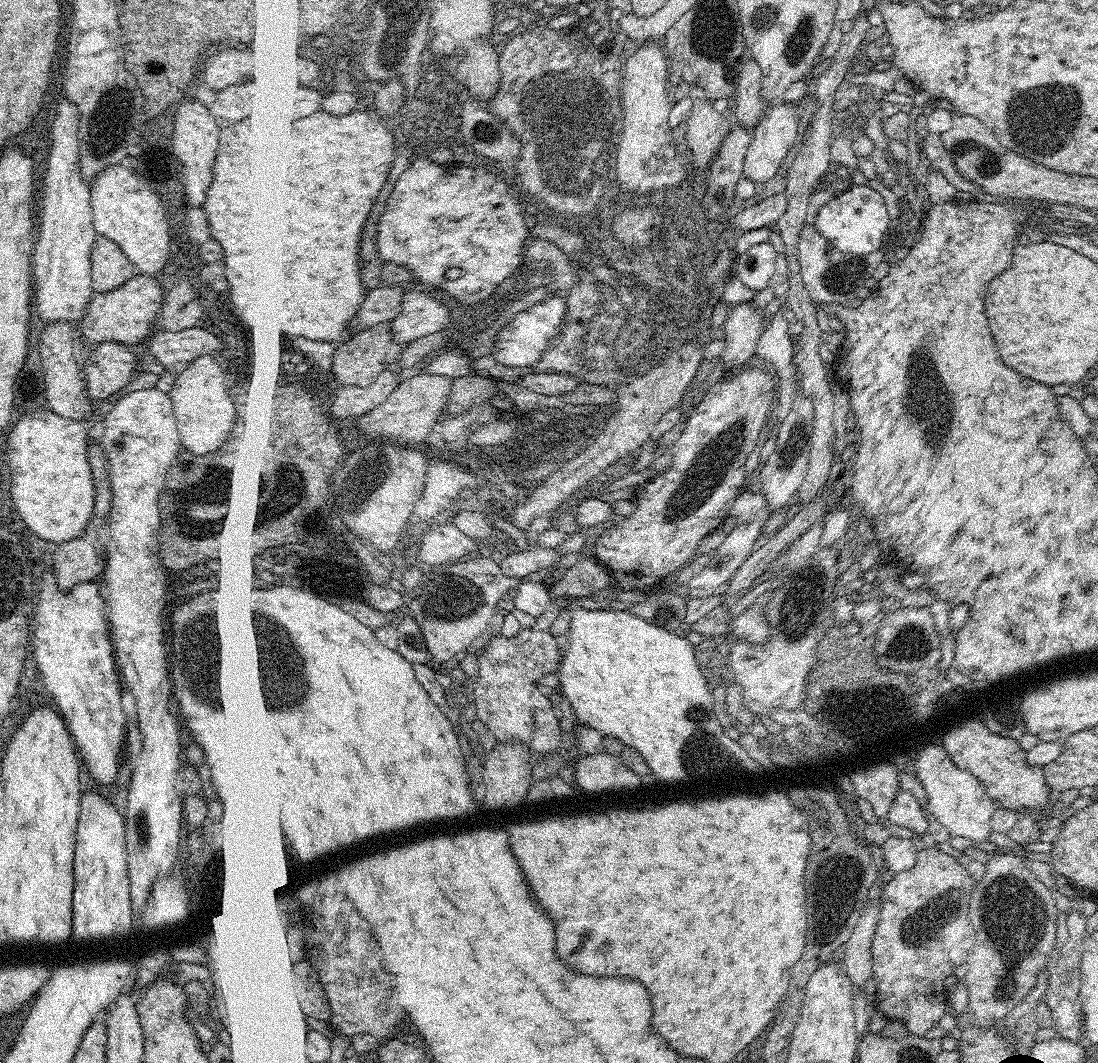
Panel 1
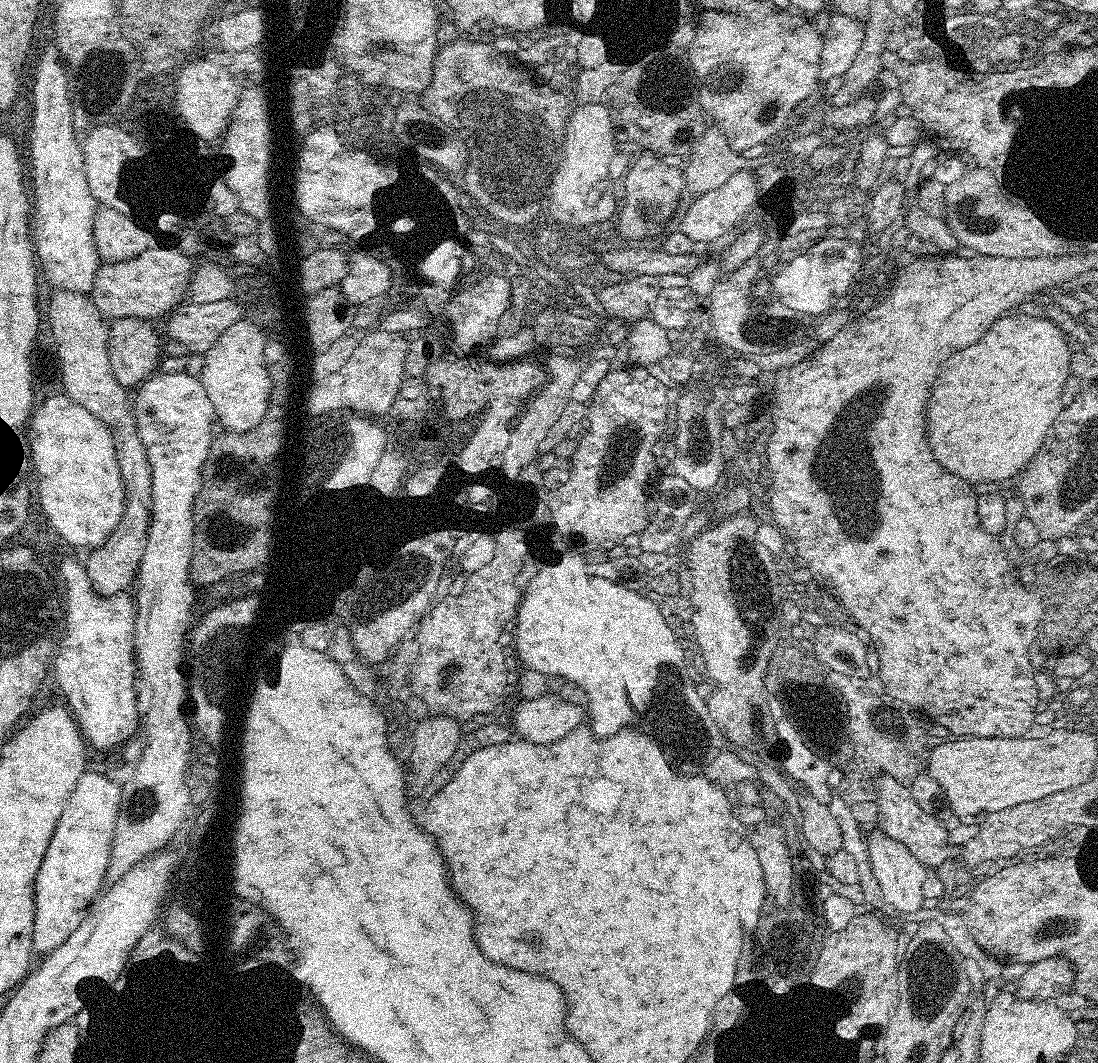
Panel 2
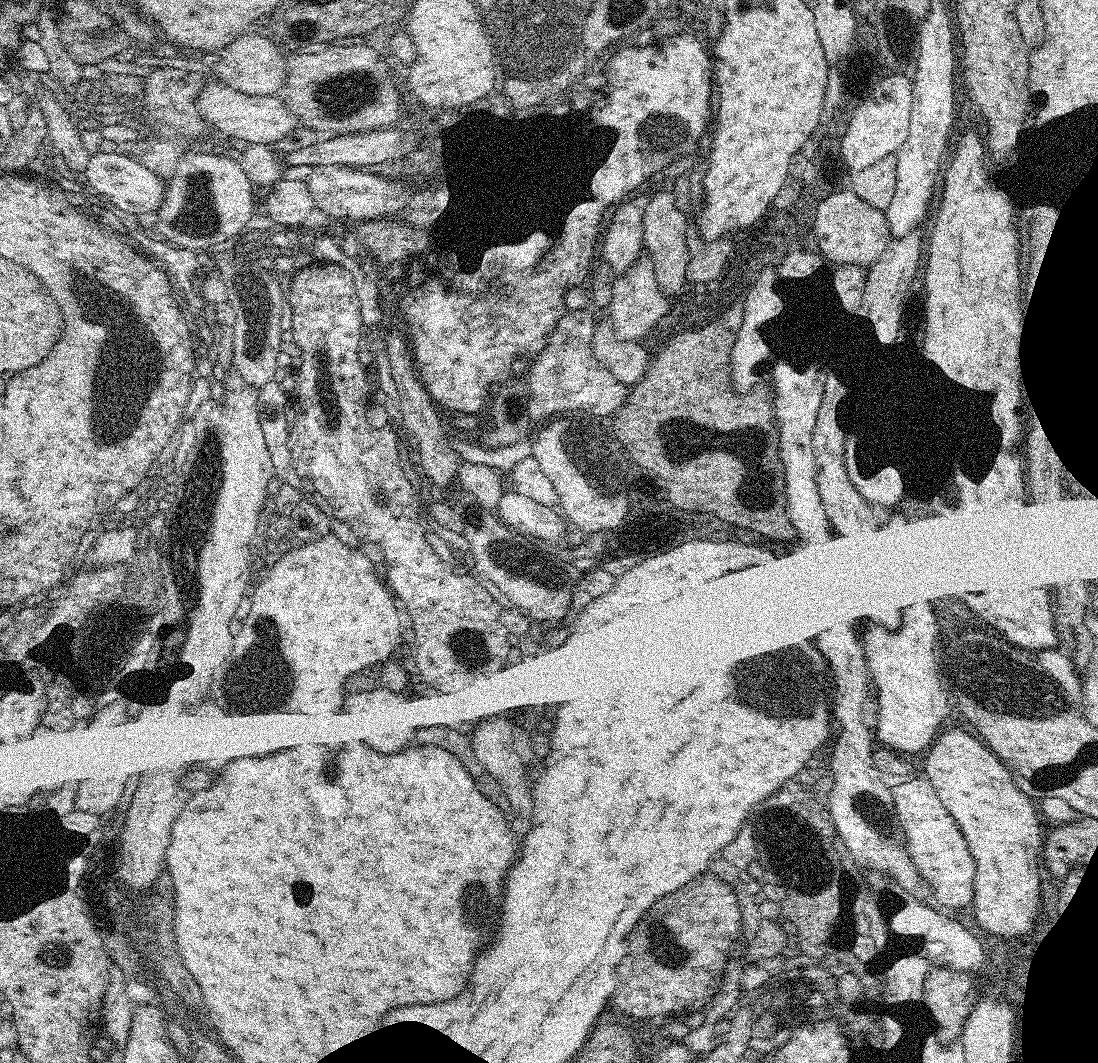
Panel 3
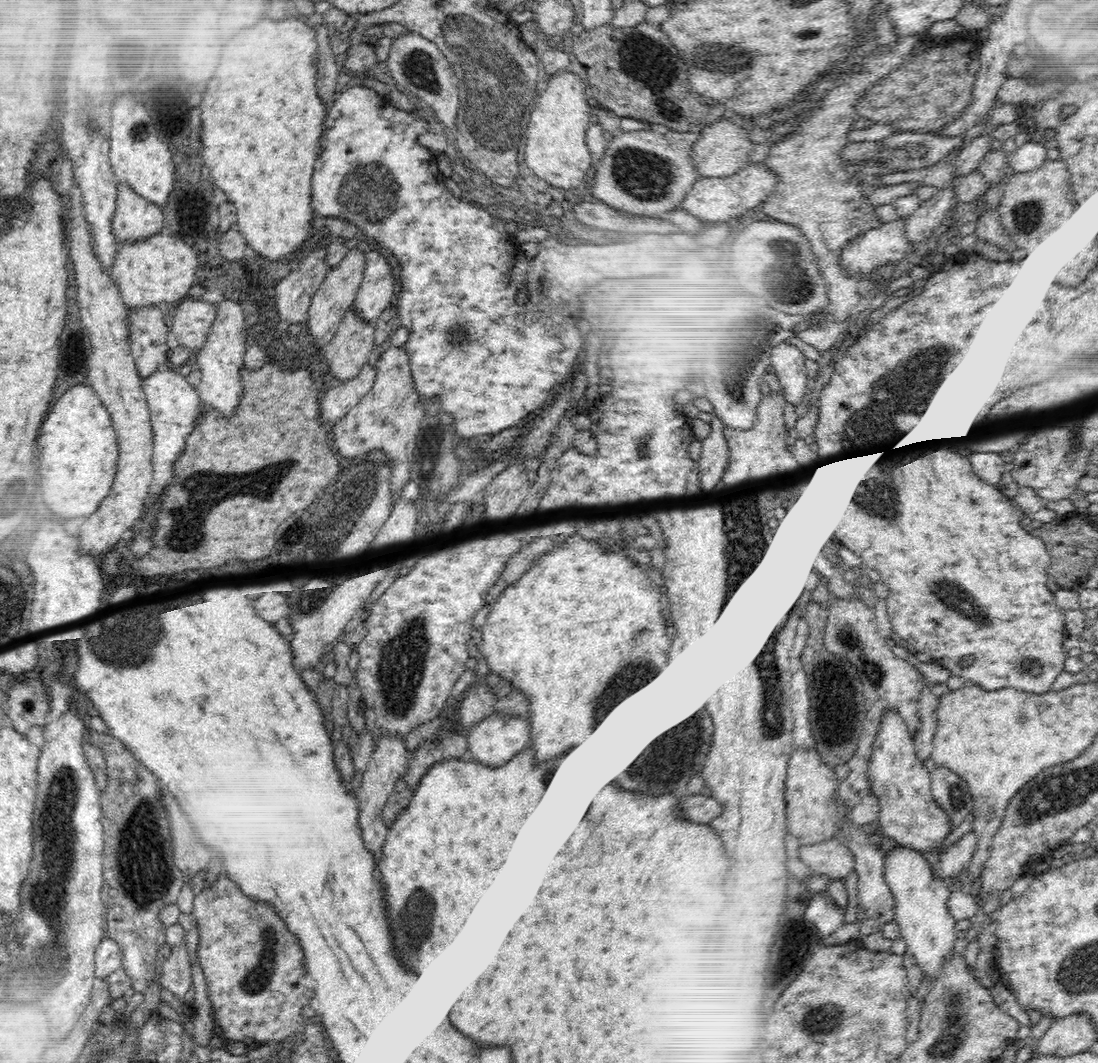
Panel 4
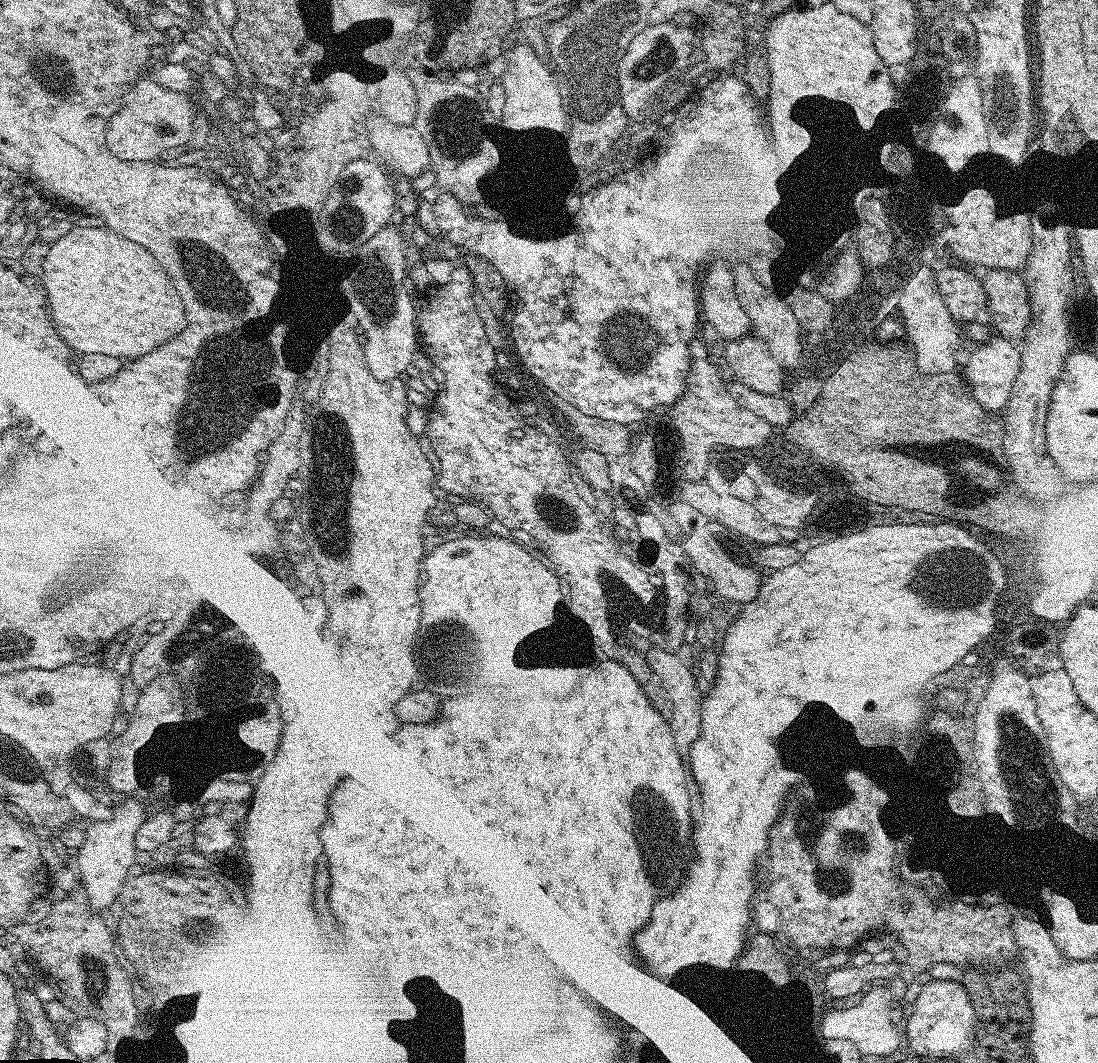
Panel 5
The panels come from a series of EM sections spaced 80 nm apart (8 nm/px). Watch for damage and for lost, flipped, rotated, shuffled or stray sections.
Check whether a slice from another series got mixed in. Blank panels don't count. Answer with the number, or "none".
none

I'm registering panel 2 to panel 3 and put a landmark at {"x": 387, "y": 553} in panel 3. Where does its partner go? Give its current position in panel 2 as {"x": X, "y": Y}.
{"x": 531, "y": 565}

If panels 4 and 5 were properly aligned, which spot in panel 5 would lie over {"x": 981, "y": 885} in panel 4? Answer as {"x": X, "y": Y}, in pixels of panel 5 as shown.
{"x": 64, "y": 823}

